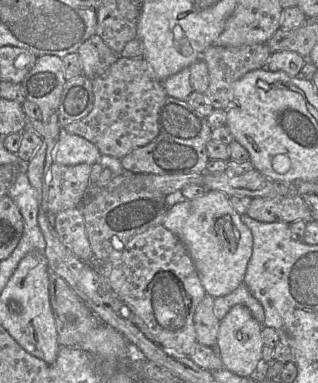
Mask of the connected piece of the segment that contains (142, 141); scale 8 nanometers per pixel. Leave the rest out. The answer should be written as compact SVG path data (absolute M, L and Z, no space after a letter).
M119 56L103 74L92 80L94 103L84 118L63 128L96 146L101 155L121 159L132 150L145 146L158 135L158 113L167 96L163 81L156 78L143 57Z

